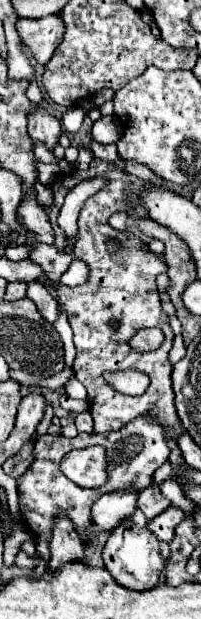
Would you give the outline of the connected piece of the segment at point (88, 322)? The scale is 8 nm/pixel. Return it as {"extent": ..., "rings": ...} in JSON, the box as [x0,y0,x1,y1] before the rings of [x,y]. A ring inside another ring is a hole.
{"extent":[20,157,184,465],"rings":[[[98,157],[92,159],[90,167],[86,171],[82,169],[74,169],[72,175],[62,175],[58,173],[46,187],[52,191],[54,195],[54,203],[52,205],[44,205],[44,211],[50,219],[50,225],[54,229],[54,245],[48,243],[40,243],[34,239],[34,233],[26,231],[20,225],[20,231],[24,233],[24,245],[30,247],[30,261],[36,263],[38,267],[42,267],[42,271],[46,273],[46,277],[54,283],[54,295],[60,301],[60,307],[64,309],[64,313],[68,315],[68,321],[72,325],[74,331],[74,345],[76,345],[76,359],[74,359],[74,373],[76,379],[84,383],[88,395],[90,395],[90,413],[94,419],[94,433],[110,433],[110,431],[118,431],[122,429],[128,421],[132,421],[134,417],[152,413],[158,417],[158,421],[162,421],[168,429],[170,429],[170,463],[172,465],[184,465],[184,459],[180,455],[180,449],[176,445],[178,435],[182,433],[182,425],[174,407],[174,391],[172,391],[172,365],[168,361],[168,351],[172,349],[172,329],[168,323],[168,315],[162,311],[160,307],[160,297],[158,297],[158,289],[156,289],[156,277],[160,273],[168,271],[166,259],[162,253],[154,253],[148,249],[148,245],[136,237],[130,231],[118,231],[112,229],[108,219],[114,213],[126,211],[132,213],[138,205],[140,195],[144,193],[144,183],[130,175],[130,173],[122,173],[122,169],[118,169],[118,165],[114,163],[106,163]],[[104,175],[110,183],[98,191],[96,195],[92,195],[82,211],[80,211],[80,237],[76,241],[76,247],[72,253],[64,253],[64,233],[60,231],[56,217],[58,211],[64,203],[66,193],[80,183],[82,179],[90,179],[90,177],[98,177]],[[108,237],[118,239],[126,249],[122,251],[112,251],[108,249],[104,243]],[[78,257],[82,261],[88,263],[90,267],[90,279],[88,283],[80,285],[80,287],[66,287],[60,285],[60,277],[62,273],[68,269],[70,261]],[[112,323],[118,323],[116,327]],[[146,327],[160,327],[166,335],[164,343],[148,353],[140,353],[136,349],[130,347],[130,339]],[[104,371],[140,371],[144,375],[150,377],[150,387],[146,389],[146,393],[142,397],[130,397],[130,395],[122,395],[118,393],[104,377]]]}

